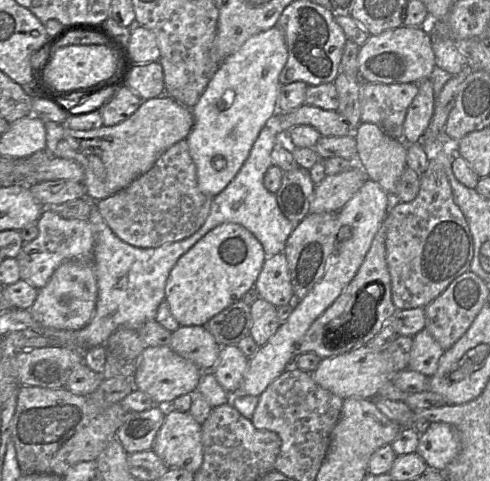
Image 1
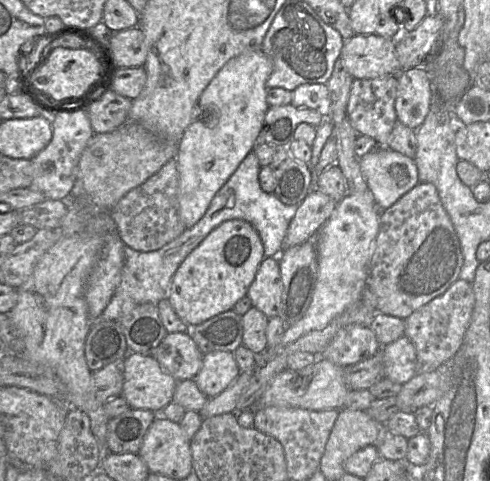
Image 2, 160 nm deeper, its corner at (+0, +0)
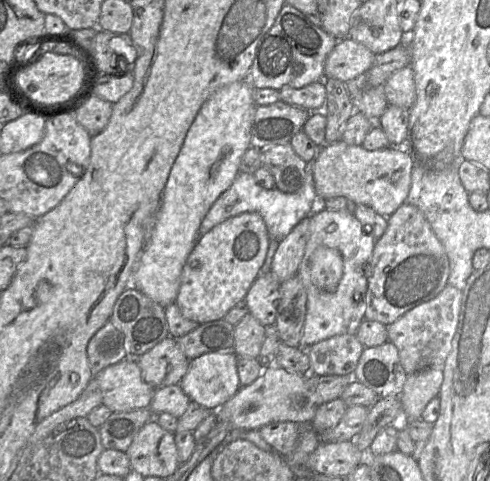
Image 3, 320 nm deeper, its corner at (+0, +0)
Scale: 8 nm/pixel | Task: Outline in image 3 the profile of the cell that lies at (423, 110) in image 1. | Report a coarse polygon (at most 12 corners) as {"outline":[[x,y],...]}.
{"outline":[[410,65],[385,82],[389,104],[410,109],[416,99]]}

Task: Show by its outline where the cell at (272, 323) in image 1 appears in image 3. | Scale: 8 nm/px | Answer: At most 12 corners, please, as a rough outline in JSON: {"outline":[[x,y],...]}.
{"outline":[[247,313],[234,326],[233,352],[257,358],[268,328]]}

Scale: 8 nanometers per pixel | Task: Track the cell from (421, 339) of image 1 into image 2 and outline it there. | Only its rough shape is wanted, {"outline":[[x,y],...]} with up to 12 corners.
{"outline":[[408,337],[381,347],[383,376],[405,384],[417,374]]}

